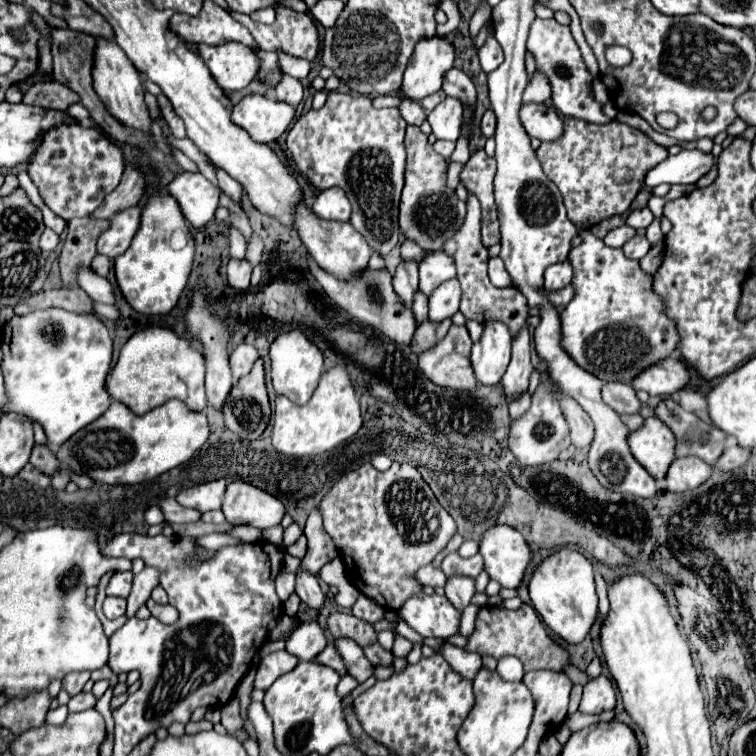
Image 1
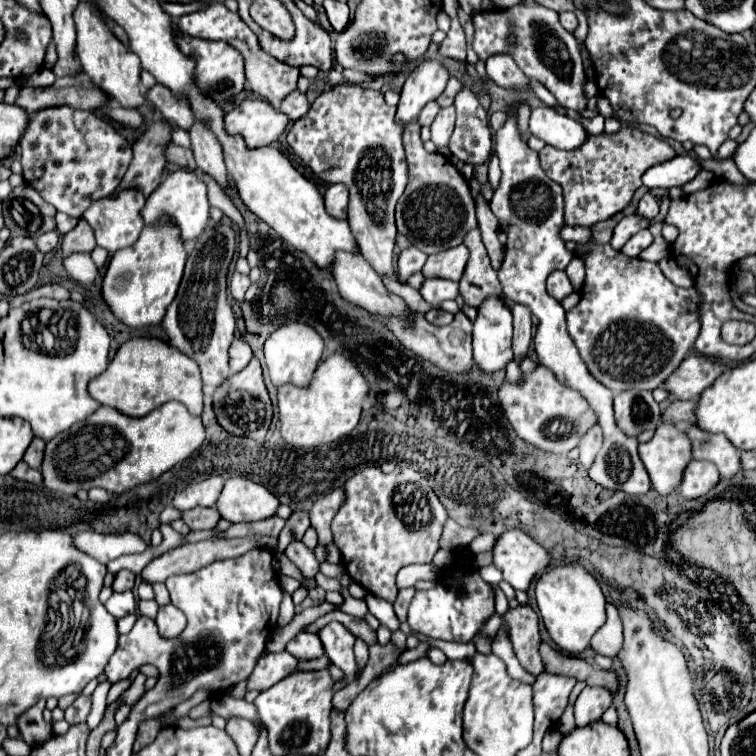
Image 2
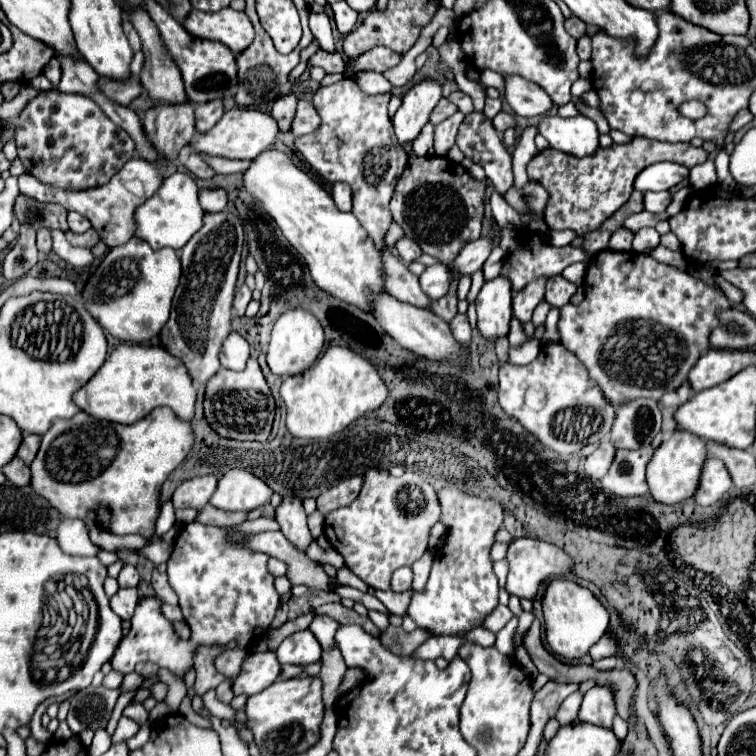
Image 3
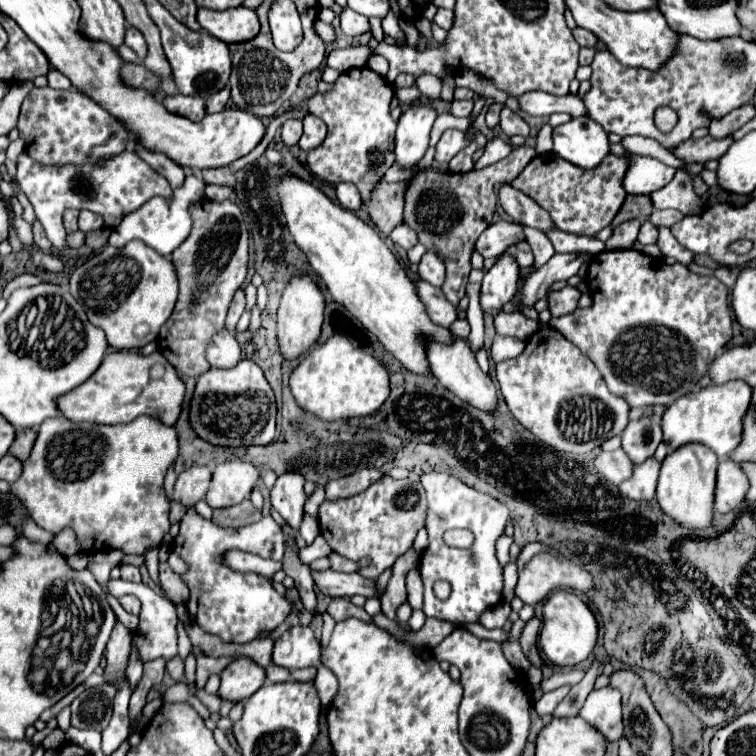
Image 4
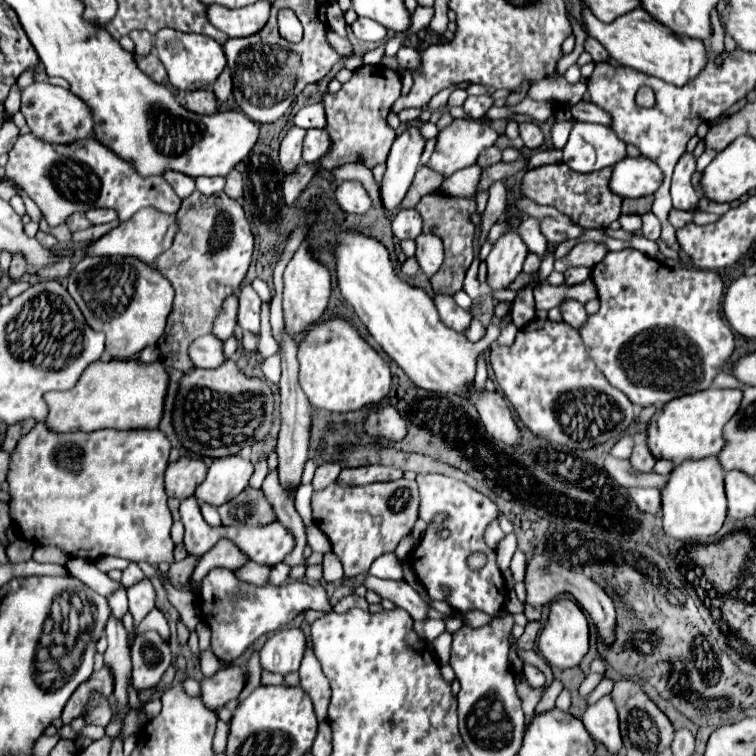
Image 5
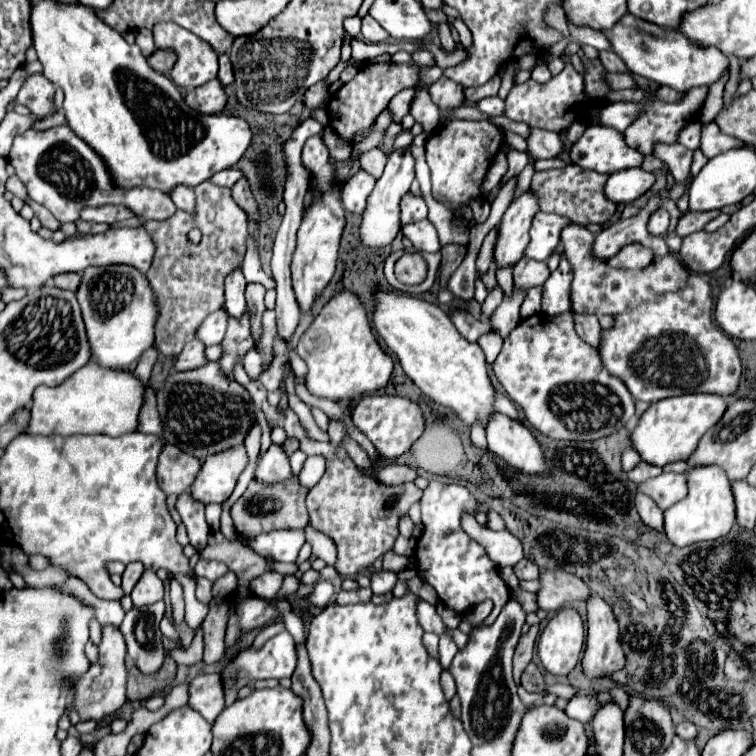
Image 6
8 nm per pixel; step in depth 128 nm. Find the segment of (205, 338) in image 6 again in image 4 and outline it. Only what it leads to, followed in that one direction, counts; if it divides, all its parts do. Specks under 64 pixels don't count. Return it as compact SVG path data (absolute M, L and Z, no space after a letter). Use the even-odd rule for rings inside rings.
M238 290L238 292L234 294L234 300L232 300L230 310L228 310L228 318L226 318L226 324L224 324L226 330L234 332L234 326L236 326L238 318L240 318L242 312L244 312L244 304L246 304L246 302L244 302L244 290Z

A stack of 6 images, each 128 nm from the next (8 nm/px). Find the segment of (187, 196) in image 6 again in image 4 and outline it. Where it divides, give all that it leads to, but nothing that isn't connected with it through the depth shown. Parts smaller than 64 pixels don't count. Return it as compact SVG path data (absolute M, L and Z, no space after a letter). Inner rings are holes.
M136 148L136 152L138 152L138 156L144 160L144 162L148 162L158 174L162 174L168 182L170 182L170 186L172 188L180 188L180 184L184 184L184 176L188 174L182 166L178 166L176 162L172 162L172 160L168 160L164 154L154 154L154 152L148 152L148 150L144 150L144 148Z

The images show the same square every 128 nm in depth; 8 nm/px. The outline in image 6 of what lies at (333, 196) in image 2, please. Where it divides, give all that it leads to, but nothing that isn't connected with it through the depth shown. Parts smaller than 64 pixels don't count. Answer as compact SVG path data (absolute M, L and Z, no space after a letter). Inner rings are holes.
M364 170L356 172L350 180L344 182L342 186L342 202L344 202L344 208L348 212L354 212L354 214L362 214L364 208L366 208L366 198L368 194L372 192L376 184L376 178Z

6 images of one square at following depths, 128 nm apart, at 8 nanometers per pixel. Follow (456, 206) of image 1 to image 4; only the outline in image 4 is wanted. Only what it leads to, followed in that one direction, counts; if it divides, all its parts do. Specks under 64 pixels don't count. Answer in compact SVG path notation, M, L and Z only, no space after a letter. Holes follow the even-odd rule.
M520 146L520 148L514 148L510 156L506 156L504 160L490 164L482 170L470 170L468 174L426 172L426 174L418 174L412 180L406 192L404 222L416 230L418 240L426 248L434 250L446 262L446 280L442 284L442 292L454 306L458 306L458 302L466 294L468 274L472 270L470 256L478 236L492 222L494 208L498 202L496 190L502 184L512 182L536 154L538 152L534 148Z

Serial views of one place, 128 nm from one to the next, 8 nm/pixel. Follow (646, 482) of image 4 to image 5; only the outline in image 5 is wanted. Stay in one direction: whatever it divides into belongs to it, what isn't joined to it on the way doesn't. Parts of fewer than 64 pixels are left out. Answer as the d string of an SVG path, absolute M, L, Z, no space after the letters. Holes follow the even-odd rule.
M630 488L630 496L642 512L654 516L660 512L660 492L656 488Z

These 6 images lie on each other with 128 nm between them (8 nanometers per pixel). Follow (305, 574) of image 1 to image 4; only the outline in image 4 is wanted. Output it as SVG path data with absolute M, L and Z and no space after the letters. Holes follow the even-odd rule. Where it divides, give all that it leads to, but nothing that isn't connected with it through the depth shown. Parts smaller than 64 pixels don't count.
M288 470L288 472L284 472L284 476L278 476L276 484L270 490L272 506L296 530L302 524L304 502L306 502L306 494L304 494L302 486L304 486L304 478L300 476L300 472Z

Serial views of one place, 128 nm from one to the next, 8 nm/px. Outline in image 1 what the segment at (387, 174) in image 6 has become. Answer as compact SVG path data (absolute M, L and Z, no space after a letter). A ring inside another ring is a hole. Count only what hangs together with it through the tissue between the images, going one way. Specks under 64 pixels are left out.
M434 36L430 40L420 40L404 72L402 94L408 100L418 102L438 92L444 82L444 72L452 68L452 62L454 48L446 38Z

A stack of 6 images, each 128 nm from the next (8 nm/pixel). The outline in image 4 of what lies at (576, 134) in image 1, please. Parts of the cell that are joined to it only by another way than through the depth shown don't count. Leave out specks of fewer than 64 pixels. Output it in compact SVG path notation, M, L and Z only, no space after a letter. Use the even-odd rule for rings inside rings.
M704 136L700 140L686 140L676 148L676 156L686 160L686 164L690 162L706 162L706 160L718 160L728 146L732 144L732 136L726 138L712 138L712 136ZM548 154L536 156L520 172L520 176L512 180L512 186L522 190L532 200L536 200L542 208L546 208L552 220L556 222L558 230L594 236L612 222L612 218L616 216L626 198L626 192L622 188L626 168L628 162L612 154L604 158L604 162L596 170L582 170L562 158L556 158L554 154Z

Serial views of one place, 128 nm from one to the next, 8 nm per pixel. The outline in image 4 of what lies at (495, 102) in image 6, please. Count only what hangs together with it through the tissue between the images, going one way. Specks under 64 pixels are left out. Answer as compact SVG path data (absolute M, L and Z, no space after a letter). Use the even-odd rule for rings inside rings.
M454 100L450 104L450 114L460 116L460 118L468 118L472 114L472 108L474 108L472 100Z

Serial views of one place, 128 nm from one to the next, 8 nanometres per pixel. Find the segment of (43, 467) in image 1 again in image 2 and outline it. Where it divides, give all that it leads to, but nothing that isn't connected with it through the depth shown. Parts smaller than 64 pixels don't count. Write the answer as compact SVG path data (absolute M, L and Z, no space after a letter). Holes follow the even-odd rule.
M34 438L32 444L28 446L26 454L24 454L24 462L30 466L30 468L40 468L42 464L42 458L44 458L44 448L46 448L46 442L40 440L40 438Z

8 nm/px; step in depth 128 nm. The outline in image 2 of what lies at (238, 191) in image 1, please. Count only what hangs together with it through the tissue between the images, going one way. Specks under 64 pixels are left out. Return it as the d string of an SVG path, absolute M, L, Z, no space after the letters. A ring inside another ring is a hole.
M194 120L190 128L190 138L192 138L192 152L194 152L198 168L210 174L212 178L216 178L220 186L226 186L228 174L224 166L222 146L216 140L216 134L202 120Z

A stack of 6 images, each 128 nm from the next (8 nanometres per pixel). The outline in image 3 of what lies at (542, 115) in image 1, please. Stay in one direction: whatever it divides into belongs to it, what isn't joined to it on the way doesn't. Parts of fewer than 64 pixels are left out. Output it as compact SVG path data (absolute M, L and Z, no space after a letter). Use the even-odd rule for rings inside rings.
M578 114L574 118L560 118L560 116L544 116L538 132L550 142L554 150L564 154L572 154L576 158L592 156L598 144L598 126L594 120Z

